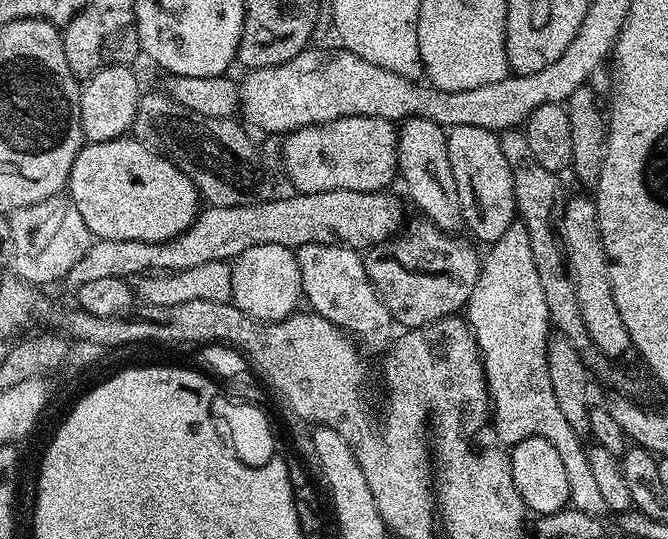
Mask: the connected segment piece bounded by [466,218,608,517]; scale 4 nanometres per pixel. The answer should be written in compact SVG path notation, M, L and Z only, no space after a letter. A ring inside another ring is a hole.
M513 220L502 238L487 245L480 262L478 282L474 282L474 290L466 305L466 319L480 347L480 358L484 361L484 377L490 397L490 420L493 425L496 423L496 436L501 440L497 441L501 445L511 446L531 436L546 438L546 442L558 450L566 469L566 478L570 481L569 505L591 516L603 517L608 507L606 502L602 502L602 493L590 470L588 448L580 441L583 439L572 429L570 422L566 422L554 398L554 389L550 387L550 370L546 362L550 335L546 294L542 294L542 278L538 278L538 266L534 266L534 250L530 248L530 234L526 232L523 220Z

